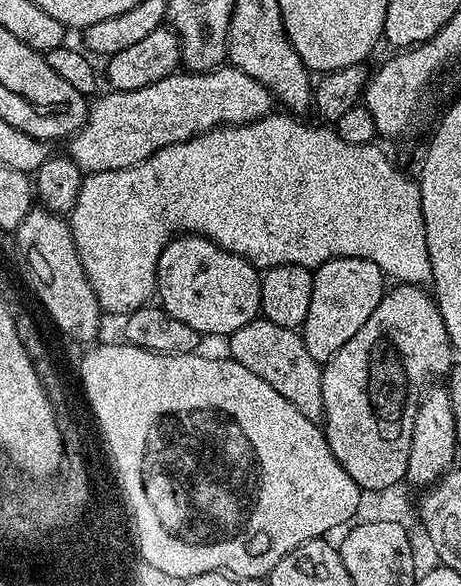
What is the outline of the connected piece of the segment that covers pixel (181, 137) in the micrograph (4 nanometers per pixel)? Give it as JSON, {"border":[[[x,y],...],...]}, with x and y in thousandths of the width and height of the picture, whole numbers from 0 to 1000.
{"border":[[[479,111],[460,121],[390,126],[334,138],[334,145],[317,145],[317,152],[236,154],[234,162],[219,160],[206,171],[210,176],[193,181],[187,206],[145,239],[148,270],[184,295],[273,288],[317,275],[360,247],[416,237],[466,217],[547,210],[592,188],[590,160],[514,114]]]}

